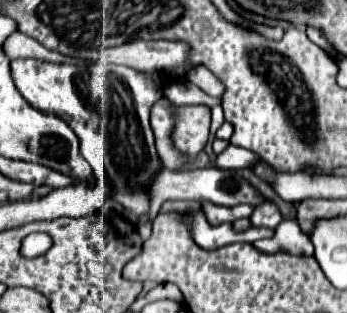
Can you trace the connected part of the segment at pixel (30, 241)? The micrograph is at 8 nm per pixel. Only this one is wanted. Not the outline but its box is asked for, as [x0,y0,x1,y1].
[22,233,52,257]

